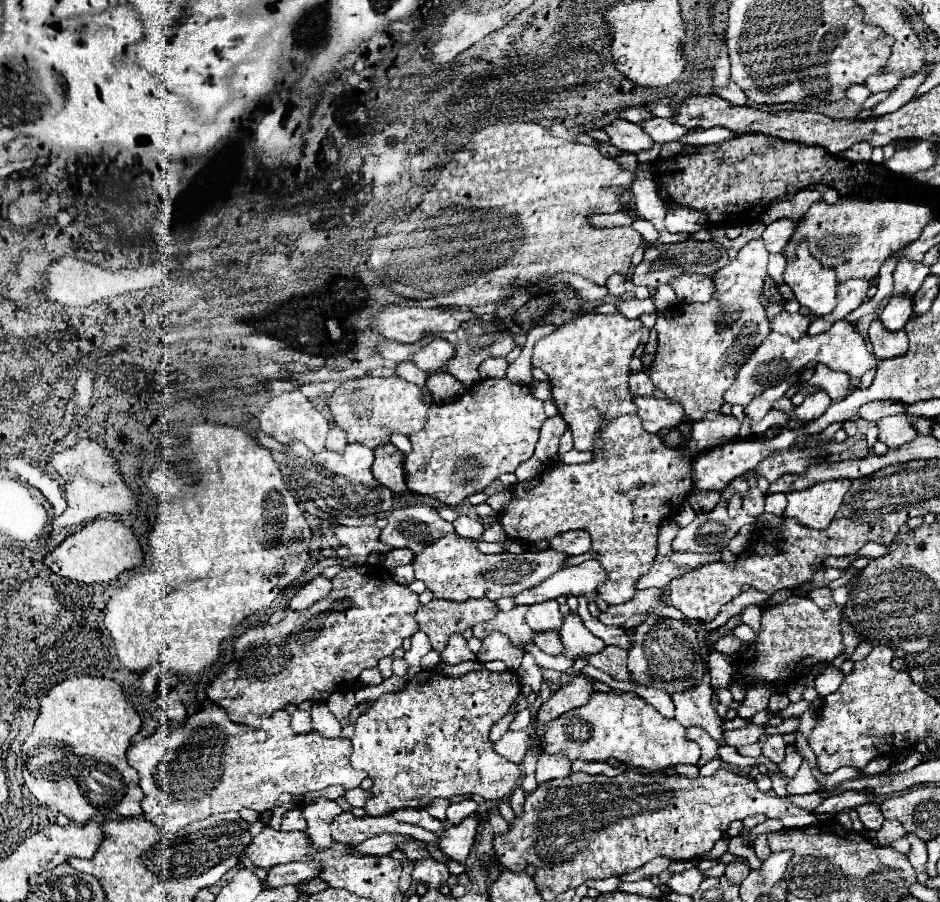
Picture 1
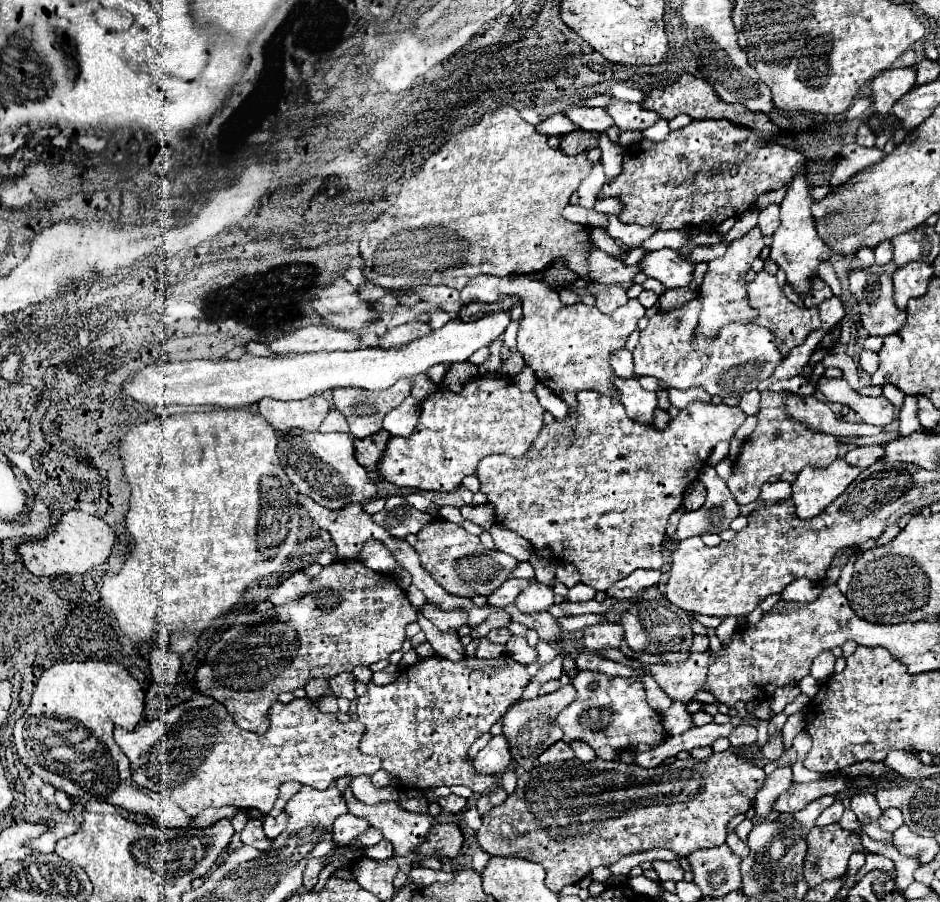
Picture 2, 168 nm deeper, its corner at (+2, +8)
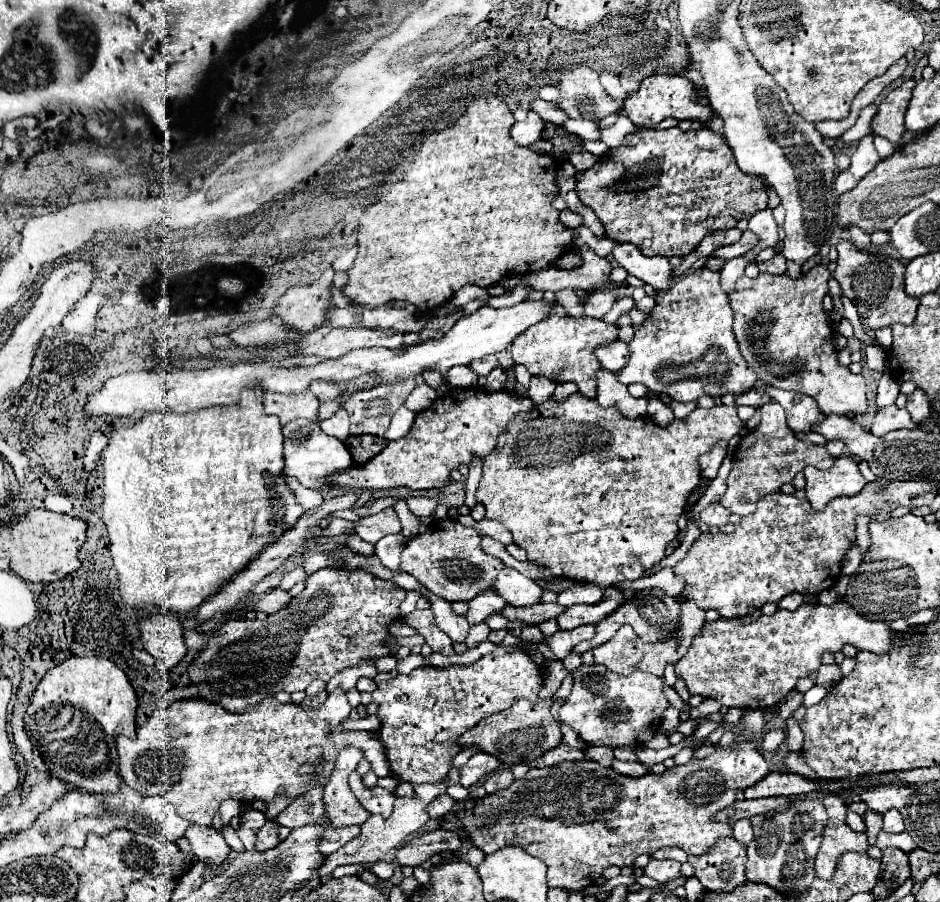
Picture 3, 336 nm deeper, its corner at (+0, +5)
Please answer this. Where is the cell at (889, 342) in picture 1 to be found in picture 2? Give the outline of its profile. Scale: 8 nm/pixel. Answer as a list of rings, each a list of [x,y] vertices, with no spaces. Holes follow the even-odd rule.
[[[878,265],[850,273],[850,291],[860,305],[862,327],[876,337],[898,333],[904,323],[904,311],[894,307],[892,279]]]

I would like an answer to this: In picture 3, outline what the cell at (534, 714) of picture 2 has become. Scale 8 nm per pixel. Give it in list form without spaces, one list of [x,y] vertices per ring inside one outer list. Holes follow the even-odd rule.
[[[521,699],[513,704],[512,708],[480,720],[472,730],[468,730],[460,736],[458,746],[460,748],[476,746],[476,748],[480,748],[480,752],[492,754],[502,764],[510,764],[510,766],[530,764],[530,762],[538,760],[544,754],[544,750],[550,750],[552,746],[556,746],[556,742],[562,742],[560,724],[550,712],[552,704],[552,699],[536,703]],[[532,724],[540,724],[540,726],[532,726]],[[548,726],[553,727],[554,731],[546,732]]]

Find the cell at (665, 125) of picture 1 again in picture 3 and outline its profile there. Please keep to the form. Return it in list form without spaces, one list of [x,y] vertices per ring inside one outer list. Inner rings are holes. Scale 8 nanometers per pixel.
[[[570,66],[554,76],[560,90],[560,108],[570,118],[582,118],[584,114],[596,114],[604,118],[608,114],[622,112],[622,100],[614,100],[600,86],[599,74],[590,66]],[[582,96],[582,106],[578,108]]]

